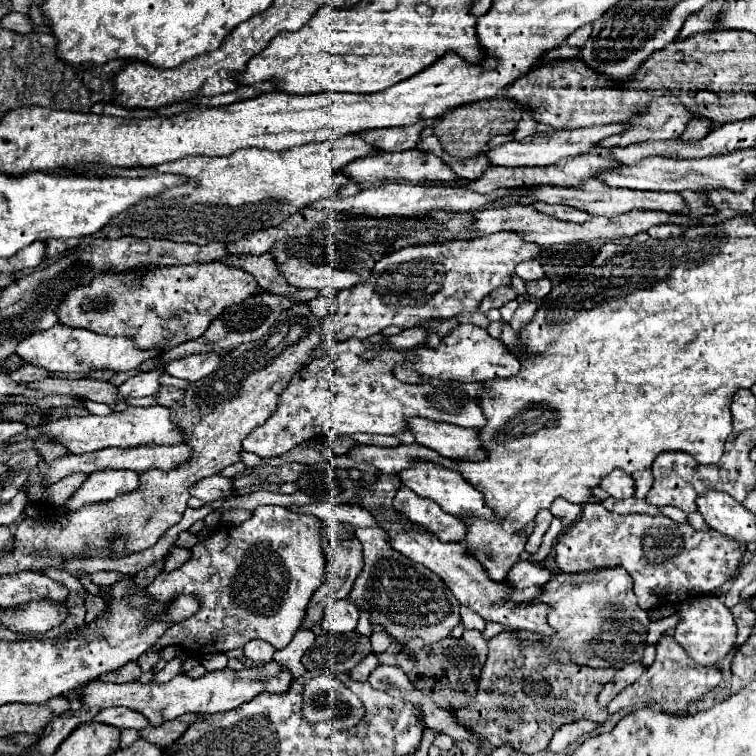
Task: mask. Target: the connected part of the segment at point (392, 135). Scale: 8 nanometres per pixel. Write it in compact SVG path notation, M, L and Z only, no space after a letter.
M416 122L412 126L398 126L398 128L374 128L368 132L360 132L360 136L372 144L374 148L382 148L384 152L402 152L416 148L420 134L426 122Z

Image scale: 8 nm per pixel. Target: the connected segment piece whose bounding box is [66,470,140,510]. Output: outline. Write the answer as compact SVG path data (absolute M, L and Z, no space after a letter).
M100 470L94 472L68 500L66 508L82 508L86 504L114 500L116 496L128 494L138 490L140 486L140 474L128 472L128 470Z

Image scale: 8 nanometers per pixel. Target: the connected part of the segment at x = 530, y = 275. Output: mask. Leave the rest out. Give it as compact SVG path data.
M528 260L528 262L520 262L520 264L516 266L516 274L518 274L518 276L520 276L522 280L526 280L526 282L544 278L544 270L542 270L542 264L540 264L538 260Z

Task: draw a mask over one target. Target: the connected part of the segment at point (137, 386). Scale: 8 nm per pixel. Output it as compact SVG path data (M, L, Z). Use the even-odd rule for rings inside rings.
M150 370L136 374L134 378L126 380L122 386L118 386L118 392L122 398L140 398L140 396L152 396L160 390L160 376L164 370Z

